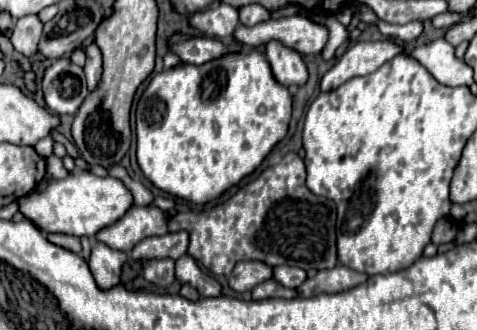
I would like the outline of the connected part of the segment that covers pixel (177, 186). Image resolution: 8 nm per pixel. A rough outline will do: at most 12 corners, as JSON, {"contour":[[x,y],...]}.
{"contour":[[261,51],[157,73],[137,163],[199,205],[287,135]]}

